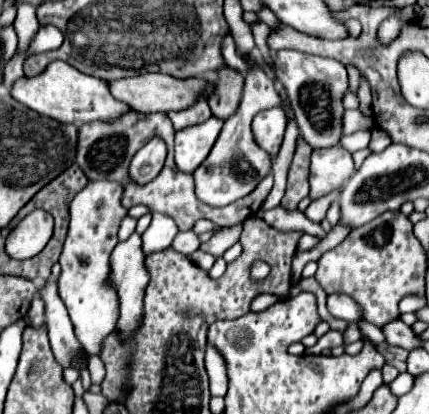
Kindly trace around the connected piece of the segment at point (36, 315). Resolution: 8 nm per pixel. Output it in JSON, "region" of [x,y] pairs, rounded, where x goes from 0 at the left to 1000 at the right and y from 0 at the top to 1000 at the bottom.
{"region":[[[86,717],[77,722],[72,746],[68,746],[58,775],[63,775],[63,785],[77,785],[77,790],[96,790],[96,785],[105,785],[105,780],[100,780],[100,727],[91,727]]]}

